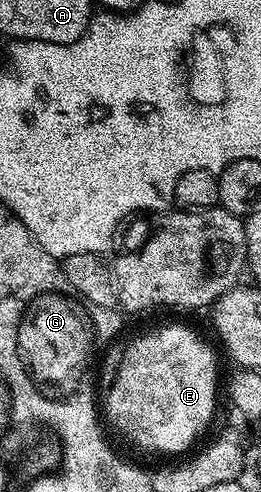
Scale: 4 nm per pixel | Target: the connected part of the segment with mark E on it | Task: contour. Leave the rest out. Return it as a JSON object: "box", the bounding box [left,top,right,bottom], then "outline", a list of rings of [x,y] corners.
{"box":[103,325,217,453],"outline":[[[165,325],[139,336],[124,351],[103,411],[139,448],[181,453],[205,431],[215,413],[217,363],[212,349],[189,327]]]}

